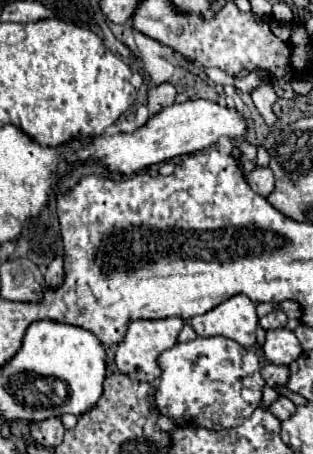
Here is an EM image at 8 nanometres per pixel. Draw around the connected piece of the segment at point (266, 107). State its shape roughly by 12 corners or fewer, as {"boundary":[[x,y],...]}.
{"boundary":[[262,83],[254,93],[252,101],[260,115],[276,125],[272,105],[278,95],[272,83]]}

